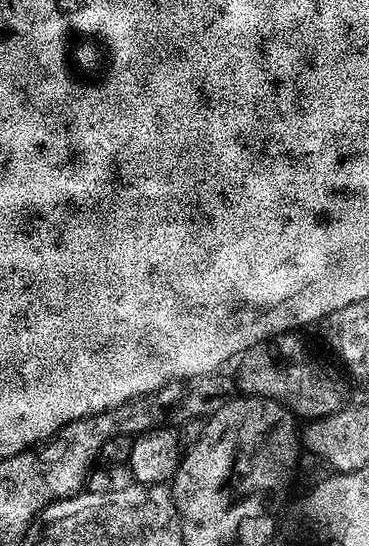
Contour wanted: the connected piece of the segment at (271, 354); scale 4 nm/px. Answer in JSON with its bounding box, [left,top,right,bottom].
[235,332,345,420]

